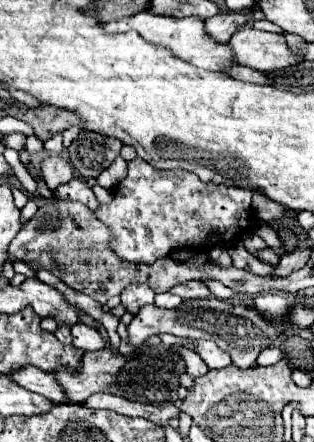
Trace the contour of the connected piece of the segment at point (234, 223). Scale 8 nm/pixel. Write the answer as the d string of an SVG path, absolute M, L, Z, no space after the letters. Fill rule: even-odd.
M135 158L127 162L129 172L127 176L117 184L113 202L101 204L97 210L93 210L95 218L99 218L103 224L107 224L111 232L111 250L121 258L129 262L143 262L151 264L159 258L167 258L173 250L181 248L191 248L195 252L201 250L211 250L215 244L229 244L229 242L205 242L211 234L217 234L225 240L231 240L241 228L247 228L251 224L251 190L243 188L231 188L223 184L211 184L211 182L201 182L195 174L191 172L157 172L151 164L147 164L141 158Z

